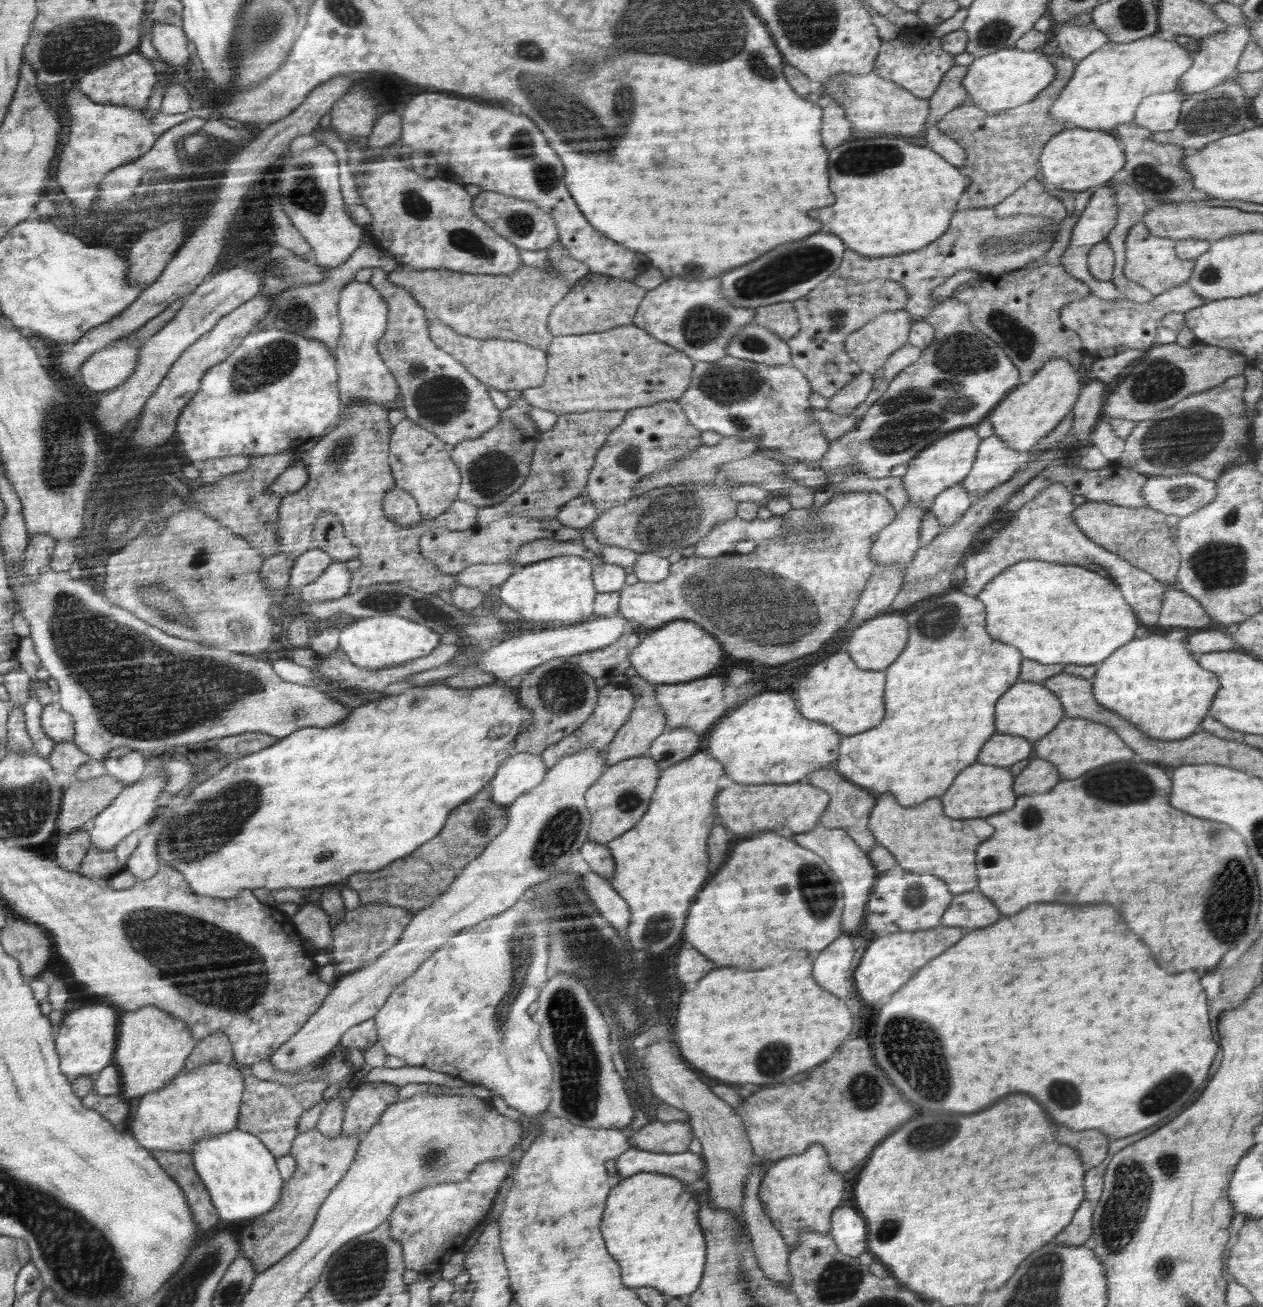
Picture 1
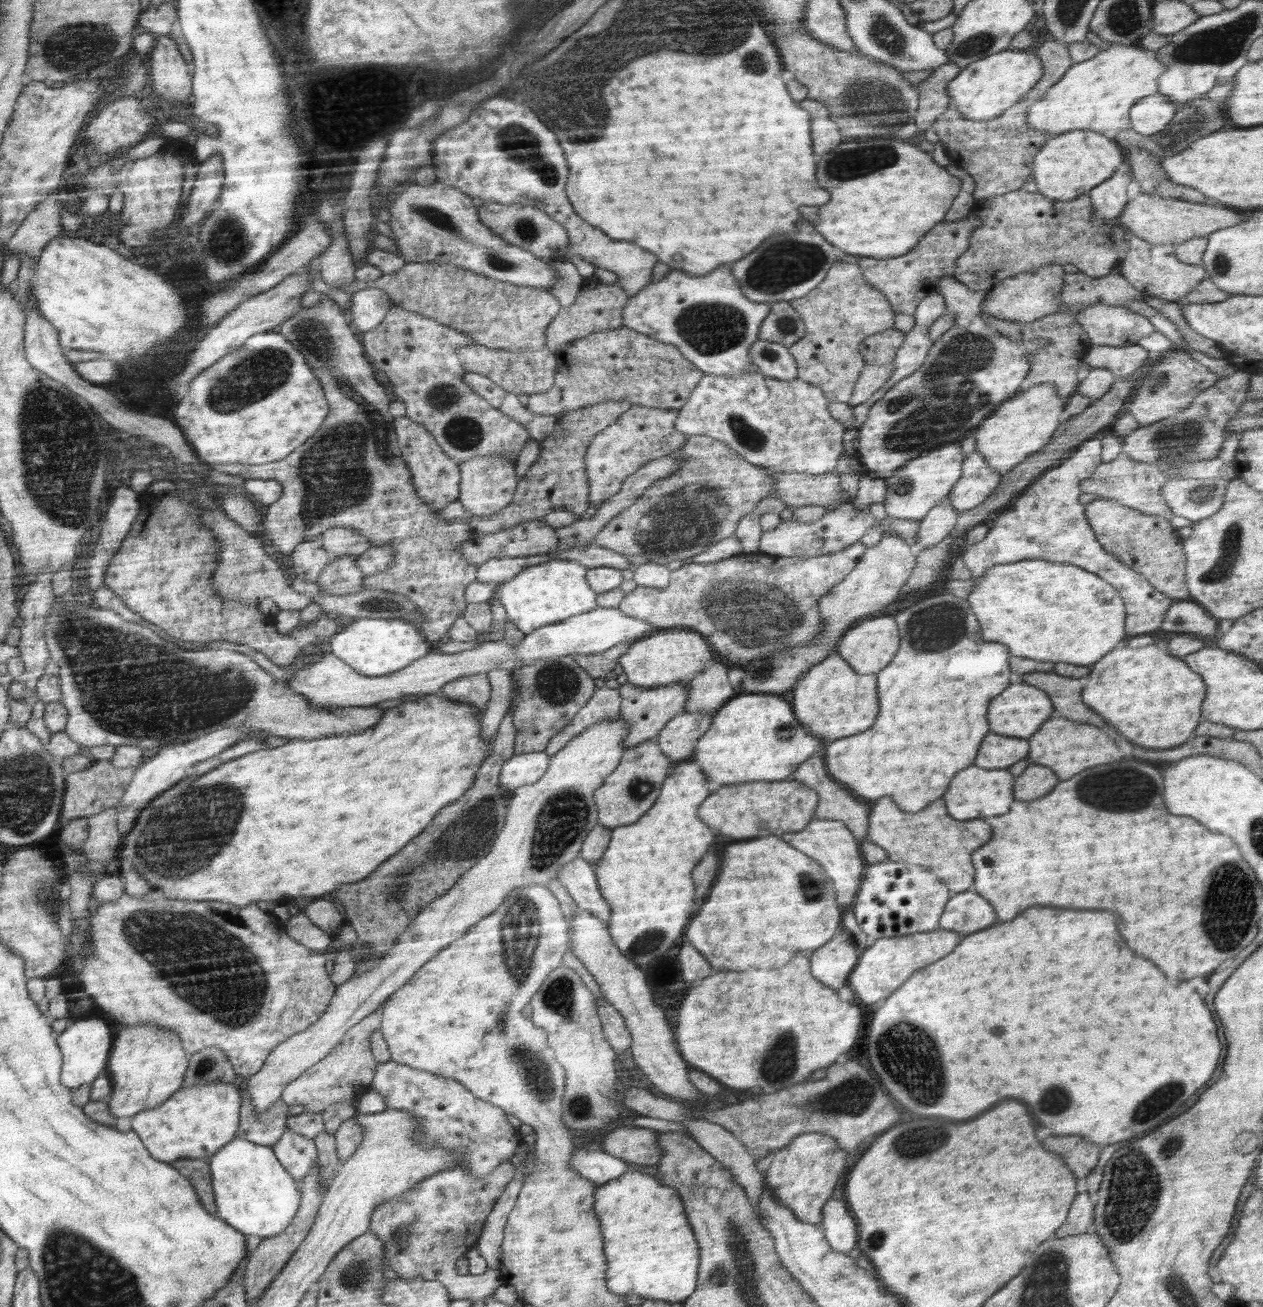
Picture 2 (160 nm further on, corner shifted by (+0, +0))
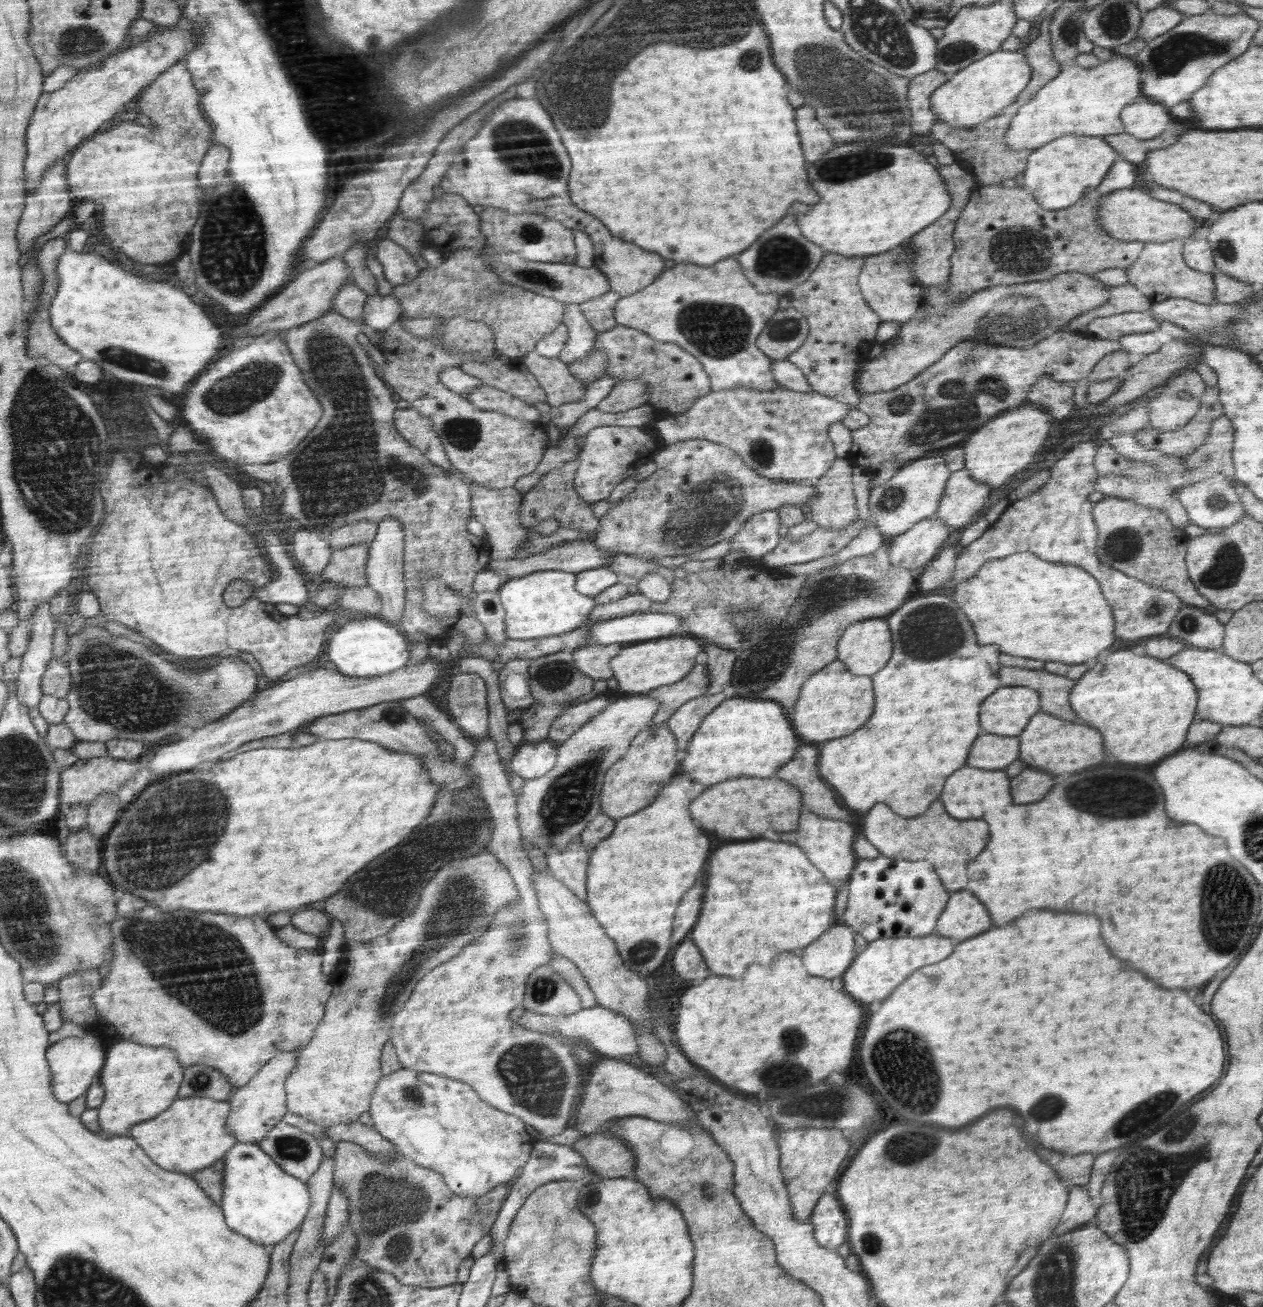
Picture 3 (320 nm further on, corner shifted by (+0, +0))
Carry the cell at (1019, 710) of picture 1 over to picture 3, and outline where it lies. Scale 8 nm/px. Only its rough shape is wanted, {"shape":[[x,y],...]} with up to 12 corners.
{"shape":[[1026,686],[998,687],[980,706],[980,734],[1017,737],[1040,711]]}

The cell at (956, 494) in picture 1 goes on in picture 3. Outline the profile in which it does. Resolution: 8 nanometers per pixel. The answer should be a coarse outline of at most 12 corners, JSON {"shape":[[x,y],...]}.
{"shape":[[928,517],[889,545],[894,568],[918,573],[952,529]]}

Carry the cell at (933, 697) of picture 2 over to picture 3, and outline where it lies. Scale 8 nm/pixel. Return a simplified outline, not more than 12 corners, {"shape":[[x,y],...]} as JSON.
{"shape":[[948,595],[886,617],[864,726],[820,744],[841,804],[914,818],[966,764],[1001,667]]}

